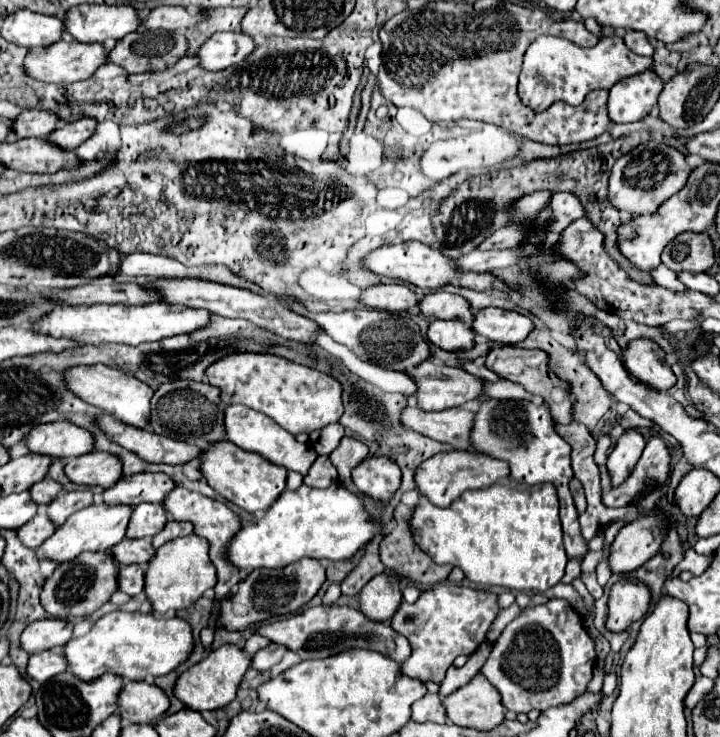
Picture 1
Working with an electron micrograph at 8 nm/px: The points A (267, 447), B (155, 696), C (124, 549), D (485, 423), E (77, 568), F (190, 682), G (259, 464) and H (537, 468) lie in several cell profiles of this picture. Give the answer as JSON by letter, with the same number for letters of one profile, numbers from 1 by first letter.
{"A":1,"B":2,"C":3,"D":4,"E":5,"F":6,"G":7,"H":4}

